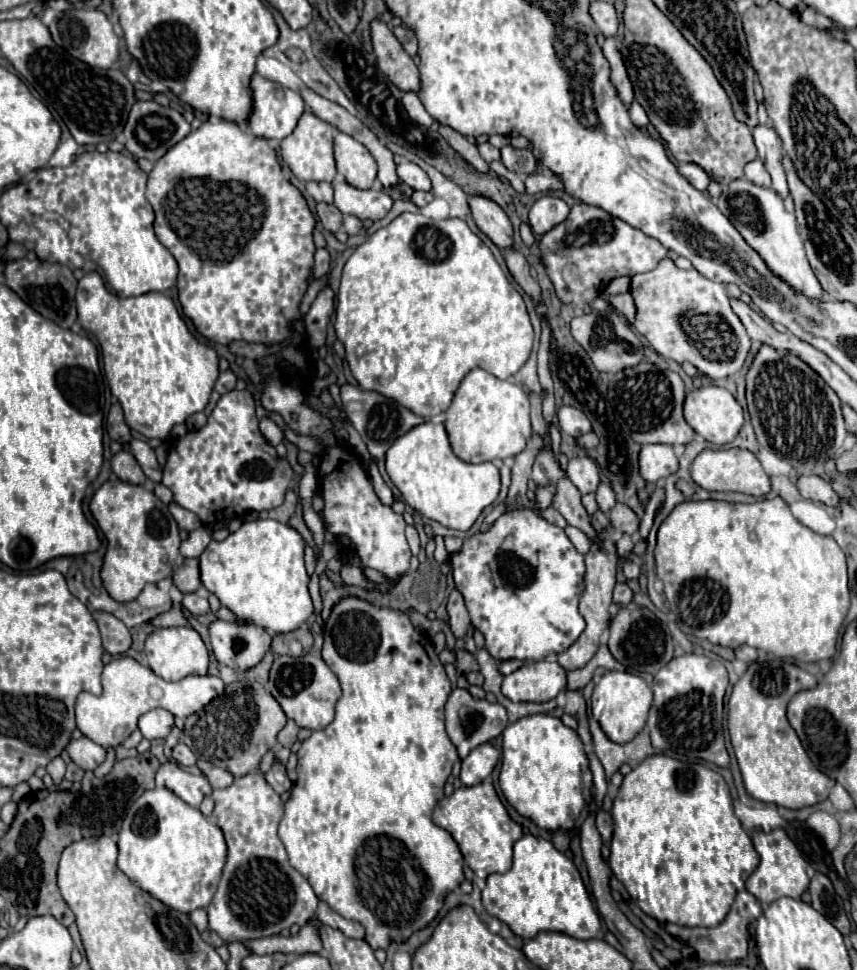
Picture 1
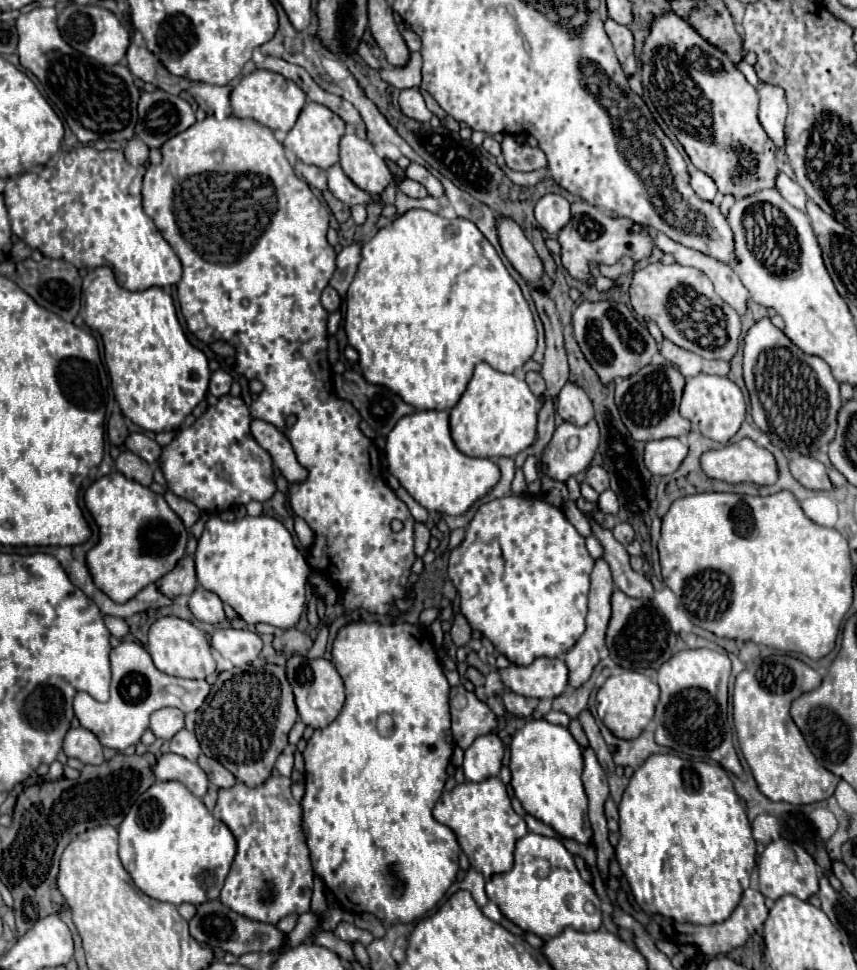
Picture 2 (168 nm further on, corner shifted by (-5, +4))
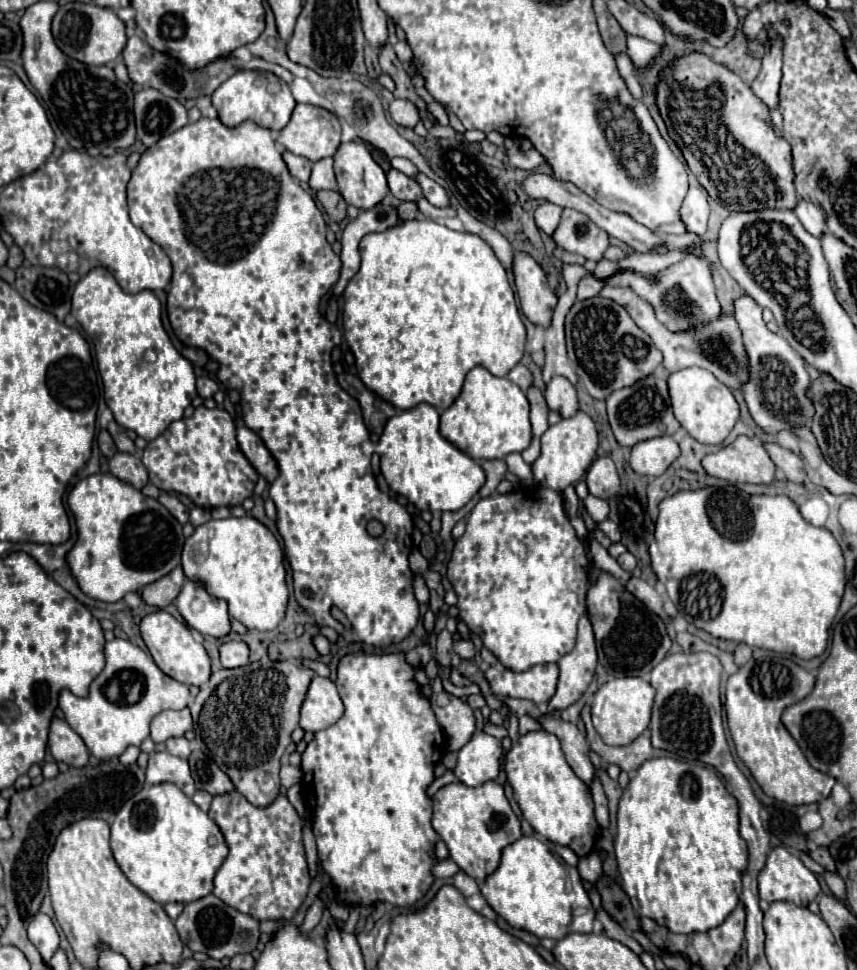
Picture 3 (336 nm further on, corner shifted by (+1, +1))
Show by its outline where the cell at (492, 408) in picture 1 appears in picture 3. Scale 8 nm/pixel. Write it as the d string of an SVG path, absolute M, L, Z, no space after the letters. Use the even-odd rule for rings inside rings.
M476 366L468 372L460 396L440 414L440 434L474 460L502 460L512 452L528 448L532 438L528 414L528 398L512 380L498 378L486 368Z

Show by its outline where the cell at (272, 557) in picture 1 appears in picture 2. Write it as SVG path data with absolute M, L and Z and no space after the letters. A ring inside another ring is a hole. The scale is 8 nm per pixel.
M246 515L232 523L210 517L198 539L194 561L198 583L228 603L246 623L268 623L280 629L298 623L310 567L280 521L266 515Z

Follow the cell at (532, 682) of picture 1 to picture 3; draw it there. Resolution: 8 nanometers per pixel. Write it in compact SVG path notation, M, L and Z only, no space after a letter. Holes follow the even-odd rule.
M540 664L532 666L526 672L512 672L504 666L486 668L486 680L496 696L526 698L536 704L548 704L556 692L558 684L558 666Z

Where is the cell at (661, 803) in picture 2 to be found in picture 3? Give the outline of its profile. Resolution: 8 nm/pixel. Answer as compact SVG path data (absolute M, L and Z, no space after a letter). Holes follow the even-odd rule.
M652 758L652 760L646 760L636 770L636 776L630 778L630 782L628 782L628 786L626 786L622 798L620 798L620 804L618 804L618 830L616 830L616 838L614 838L614 852L616 852L616 862L618 862L622 890L628 894L636 914L642 916L642 918L662 920L672 932L690 934L690 932L704 932L704 930L716 928L736 908L736 904L740 900L742 874L744 874L746 864L748 864L748 848L746 848L746 842L742 840L742 836L738 832L738 802L736 802L736 798L732 798L726 792L722 780L710 768L696 766L696 764L686 764L686 762L680 762L680 760L674 760L674 758Z

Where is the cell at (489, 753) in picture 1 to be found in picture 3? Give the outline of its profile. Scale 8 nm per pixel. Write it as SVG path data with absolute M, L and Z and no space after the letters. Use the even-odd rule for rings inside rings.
M478 732L458 752L458 764L454 774L466 786L480 786L488 780L496 780L500 772L502 742L486 732Z

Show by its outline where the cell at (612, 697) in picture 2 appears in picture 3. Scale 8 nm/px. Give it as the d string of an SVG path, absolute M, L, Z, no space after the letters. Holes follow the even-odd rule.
M624 676L624 678L614 678L602 684L598 692L594 694L594 704L592 704L592 724L596 732L602 736L602 740L614 746L630 744L632 740L636 740L650 724L650 710L654 704L654 694L656 690L652 690L650 682L642 678Z

